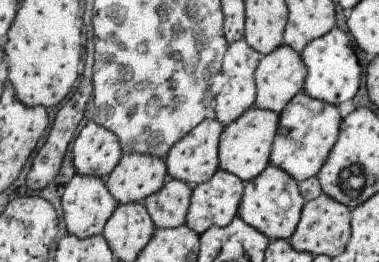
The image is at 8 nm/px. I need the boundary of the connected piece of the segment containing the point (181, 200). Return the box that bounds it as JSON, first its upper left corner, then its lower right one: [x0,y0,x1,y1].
[143,178,193,228]

